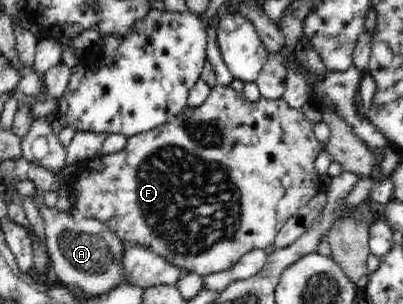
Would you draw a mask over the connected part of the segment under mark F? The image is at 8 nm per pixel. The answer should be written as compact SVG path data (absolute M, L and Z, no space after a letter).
M216 85L211 89L210 95L205 102L197 108L187 106L177 116L174 116L164 125L141 134L127 137L125 148L113 154L93 156L78 164L77 169L68 178L69 190L75 194L73 212L78 216L93 218L107 225L122 241L134 242L141 246L149 247L155 254L162 256L165 260L175 266L186 269L199 275L223 272L233 268L239 258L251 250L267 248L274 244L276 234L281 227L294 217L317 193L322 191L320 175L315 171L315 158L322 151L322 144L317 141L313 133L314 122L310 121L301 109L289 106L283 97L277 100L269 100L261 97L255 102L245 98L242 92L237 92L230 86Z

